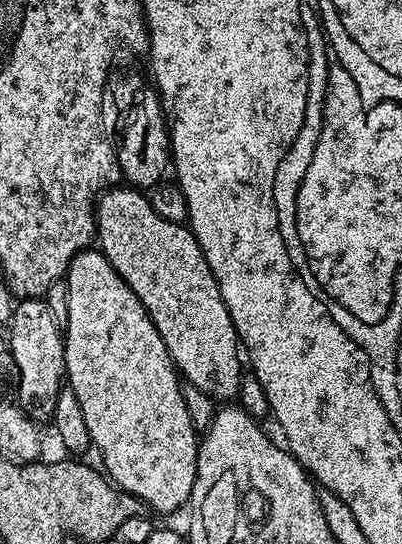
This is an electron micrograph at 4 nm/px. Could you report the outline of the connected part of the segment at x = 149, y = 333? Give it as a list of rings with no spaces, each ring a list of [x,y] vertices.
[[[97,248],[78,250],[69,265],[69,320],[63,327],[65,378],[87,420],[87,432],[105,461],[103,470],[118,490],[133,494],[146,507],[173,514],[188,503],[197,479],[198,431],[193,429],[181,395],[182,379],[155,324],[131,288]]]

